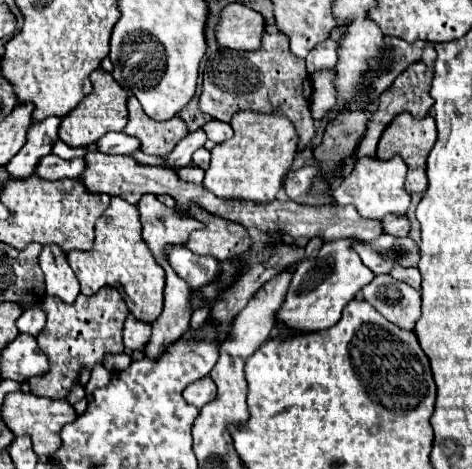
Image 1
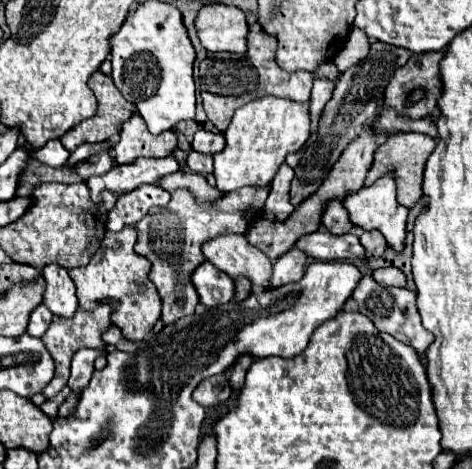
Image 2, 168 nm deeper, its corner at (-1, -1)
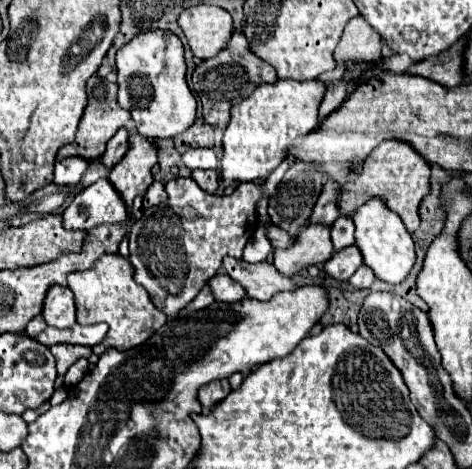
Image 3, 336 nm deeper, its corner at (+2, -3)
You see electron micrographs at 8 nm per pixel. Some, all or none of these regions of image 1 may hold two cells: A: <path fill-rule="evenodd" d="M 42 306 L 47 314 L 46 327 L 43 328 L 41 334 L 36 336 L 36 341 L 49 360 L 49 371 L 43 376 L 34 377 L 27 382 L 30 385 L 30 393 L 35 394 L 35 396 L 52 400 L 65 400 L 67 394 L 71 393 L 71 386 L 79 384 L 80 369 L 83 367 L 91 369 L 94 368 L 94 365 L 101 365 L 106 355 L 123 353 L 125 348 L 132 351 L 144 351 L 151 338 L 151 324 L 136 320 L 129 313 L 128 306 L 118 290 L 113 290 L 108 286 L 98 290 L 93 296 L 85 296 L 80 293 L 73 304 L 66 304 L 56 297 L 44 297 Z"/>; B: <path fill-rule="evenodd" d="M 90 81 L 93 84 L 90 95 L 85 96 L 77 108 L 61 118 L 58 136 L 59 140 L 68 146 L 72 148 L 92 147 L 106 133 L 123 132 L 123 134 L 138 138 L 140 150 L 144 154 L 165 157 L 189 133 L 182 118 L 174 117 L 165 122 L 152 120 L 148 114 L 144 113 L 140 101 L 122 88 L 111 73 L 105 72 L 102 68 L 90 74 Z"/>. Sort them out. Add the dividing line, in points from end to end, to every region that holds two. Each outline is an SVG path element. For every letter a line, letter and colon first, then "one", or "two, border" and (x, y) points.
A: two, border (128, 312), (123, 321), (121, 331), (122, 343), (125, 347)
B: two, border (130, 94), (126, 101), (128, 116), (123, 131)

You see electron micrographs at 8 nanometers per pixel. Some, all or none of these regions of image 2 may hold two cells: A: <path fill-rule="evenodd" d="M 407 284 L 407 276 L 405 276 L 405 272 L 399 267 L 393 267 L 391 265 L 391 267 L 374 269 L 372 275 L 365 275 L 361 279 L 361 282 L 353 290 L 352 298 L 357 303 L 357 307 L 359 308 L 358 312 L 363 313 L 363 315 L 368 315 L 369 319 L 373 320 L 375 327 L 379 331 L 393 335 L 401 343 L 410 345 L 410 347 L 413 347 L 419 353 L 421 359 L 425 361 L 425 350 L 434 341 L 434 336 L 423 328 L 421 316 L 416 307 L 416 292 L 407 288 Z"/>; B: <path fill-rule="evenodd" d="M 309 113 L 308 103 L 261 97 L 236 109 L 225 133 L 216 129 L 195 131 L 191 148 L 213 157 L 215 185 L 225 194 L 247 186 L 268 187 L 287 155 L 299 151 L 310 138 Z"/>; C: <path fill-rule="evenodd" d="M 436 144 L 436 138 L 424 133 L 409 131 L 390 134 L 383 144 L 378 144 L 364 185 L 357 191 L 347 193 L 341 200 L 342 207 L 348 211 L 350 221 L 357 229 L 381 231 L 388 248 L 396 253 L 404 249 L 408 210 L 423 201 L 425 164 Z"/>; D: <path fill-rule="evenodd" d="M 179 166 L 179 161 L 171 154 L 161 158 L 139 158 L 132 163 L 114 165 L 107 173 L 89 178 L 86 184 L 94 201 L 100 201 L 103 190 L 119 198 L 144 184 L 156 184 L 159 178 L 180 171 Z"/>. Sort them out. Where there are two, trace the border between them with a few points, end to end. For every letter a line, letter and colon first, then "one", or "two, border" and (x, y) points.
A: two, border (371, 275), (379, 282), (406, 288)
B: two, border (224, 133), (224, 147), (211, 155)
C: two, border (364, 185), (371, 184), (385, 172), (391, 171), (395, 175), (396, 199), (408, 209)
D: one

